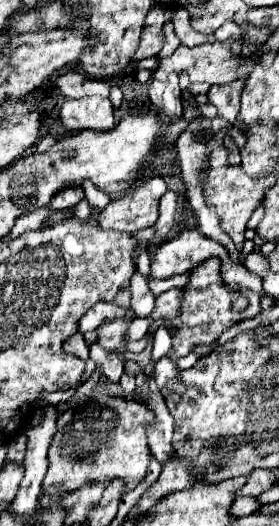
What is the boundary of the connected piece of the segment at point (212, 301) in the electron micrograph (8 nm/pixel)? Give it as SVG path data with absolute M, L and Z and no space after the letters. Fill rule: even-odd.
M216 257L200 263L198 267L194 267L190 271L190 279L182 289L182 299L180 299L180 315L170 319L170 327L176 331L176 335L172 335L172 349L168 351L168 355L172 355L174 359L186 357L188 353L192 353L192 349L196 345L210 345L214 343L230 325L244 321L244 319L252 319L260 313L260 295L256 295L254 291L244 291L242 295L248 297L250 305L242 311L242 313L234 313L230 311L230 301L234 297L232 291L228 291L222 285L220 279L220 261L216 261Z

